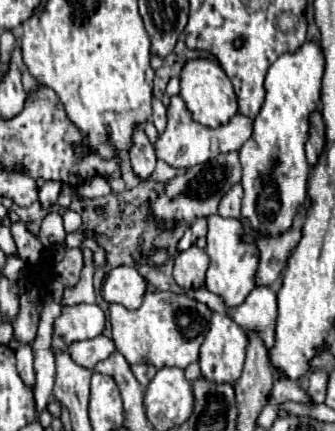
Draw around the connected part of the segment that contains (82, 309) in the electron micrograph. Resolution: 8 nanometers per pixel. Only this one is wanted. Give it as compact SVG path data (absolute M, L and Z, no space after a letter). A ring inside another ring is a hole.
M64 305L62 313L54 319L54 335L62 337L66 345L74 341L94 339L104 331L104 311L98 305Z

